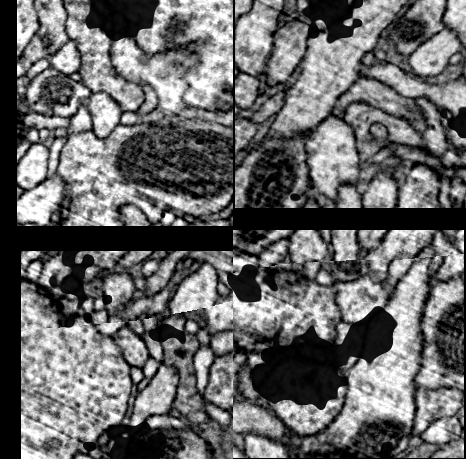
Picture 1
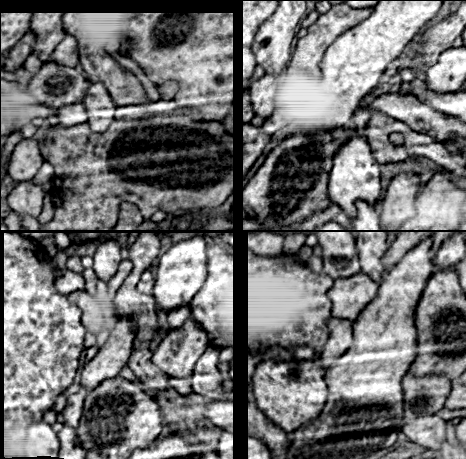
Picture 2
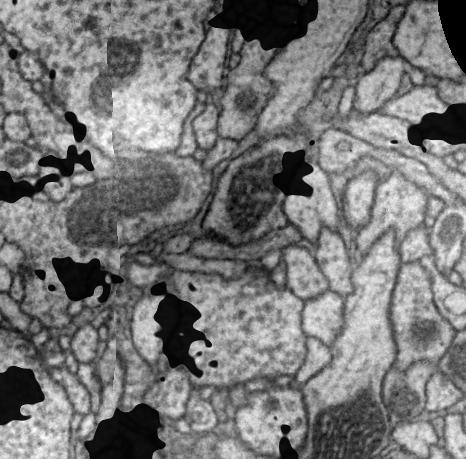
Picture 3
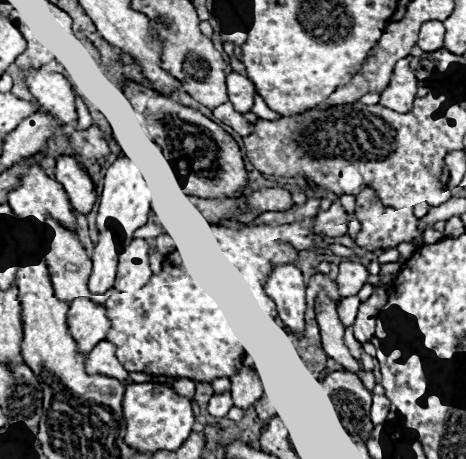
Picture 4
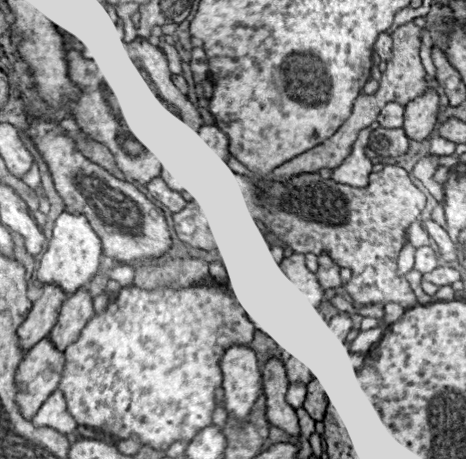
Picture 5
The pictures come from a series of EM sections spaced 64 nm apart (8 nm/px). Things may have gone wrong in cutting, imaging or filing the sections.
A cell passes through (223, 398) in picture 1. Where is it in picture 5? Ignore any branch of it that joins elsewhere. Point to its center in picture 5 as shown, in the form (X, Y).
(205, 448)

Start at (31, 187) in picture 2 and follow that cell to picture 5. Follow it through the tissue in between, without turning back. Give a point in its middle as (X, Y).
(424, 262)

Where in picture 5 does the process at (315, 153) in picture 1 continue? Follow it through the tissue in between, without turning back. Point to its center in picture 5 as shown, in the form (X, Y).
(72, 259)

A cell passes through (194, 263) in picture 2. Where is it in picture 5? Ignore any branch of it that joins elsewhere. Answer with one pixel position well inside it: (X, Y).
(241, 377)

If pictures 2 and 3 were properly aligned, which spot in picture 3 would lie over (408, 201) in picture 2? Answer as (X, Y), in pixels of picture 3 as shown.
(364, 209)

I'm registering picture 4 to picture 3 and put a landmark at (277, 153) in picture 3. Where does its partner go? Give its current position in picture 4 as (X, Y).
(173, 123)

